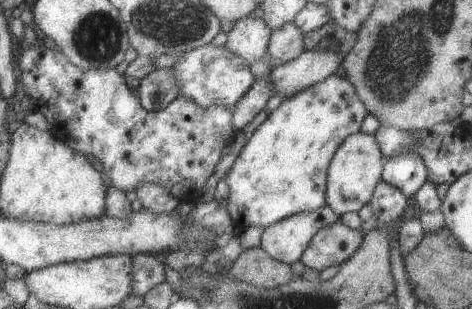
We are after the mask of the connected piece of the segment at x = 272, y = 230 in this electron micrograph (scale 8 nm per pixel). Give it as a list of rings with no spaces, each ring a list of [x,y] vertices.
[[[328,203],[318,210],[290,215],[263,232],[262,247],[271,257],[292,265],[301,260],[320,230],[340,219]]]

